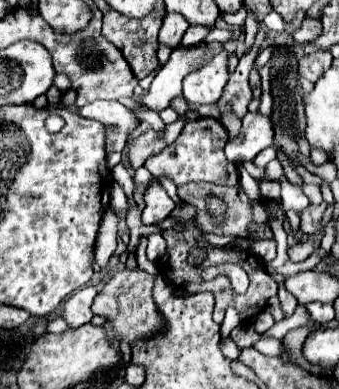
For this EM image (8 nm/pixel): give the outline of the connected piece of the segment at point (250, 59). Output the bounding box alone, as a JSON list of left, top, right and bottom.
[218,29,265,119]

